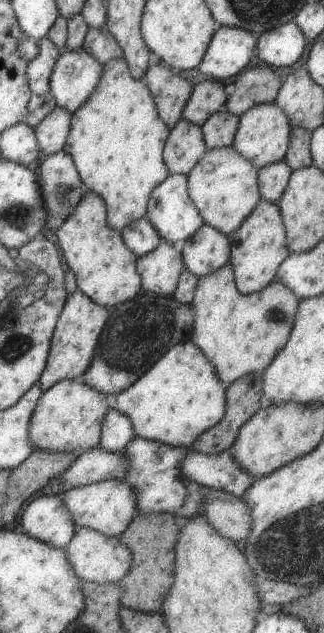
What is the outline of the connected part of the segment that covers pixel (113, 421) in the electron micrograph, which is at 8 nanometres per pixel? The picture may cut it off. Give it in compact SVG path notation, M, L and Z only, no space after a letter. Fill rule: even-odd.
M110 408L101 427L99 447L109 452L122 452L135 437L132 420L116 408Z

